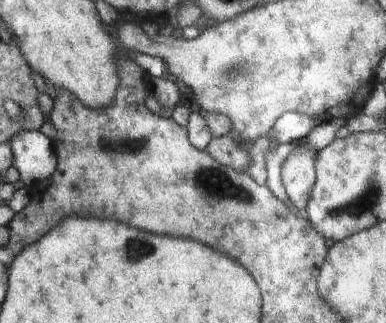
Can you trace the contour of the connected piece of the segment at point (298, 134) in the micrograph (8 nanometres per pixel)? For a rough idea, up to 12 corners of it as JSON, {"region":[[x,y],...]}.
{"region":[[284,112],[267,134],[270,142],[302,142],[317,118]]}

